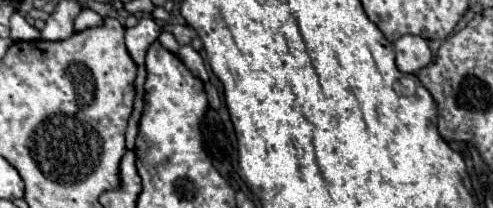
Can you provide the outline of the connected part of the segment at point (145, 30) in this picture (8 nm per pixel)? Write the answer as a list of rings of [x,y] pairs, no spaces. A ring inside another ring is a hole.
[[[142,17],[136,27],[126,29],[126,37],[124,37],[126,47],[132,61],[136,61],[136,65],[144,65],[146,49],[150,47],[152,41],[158,39],[158,35],[160,35],[160,27],[152,17]]]

